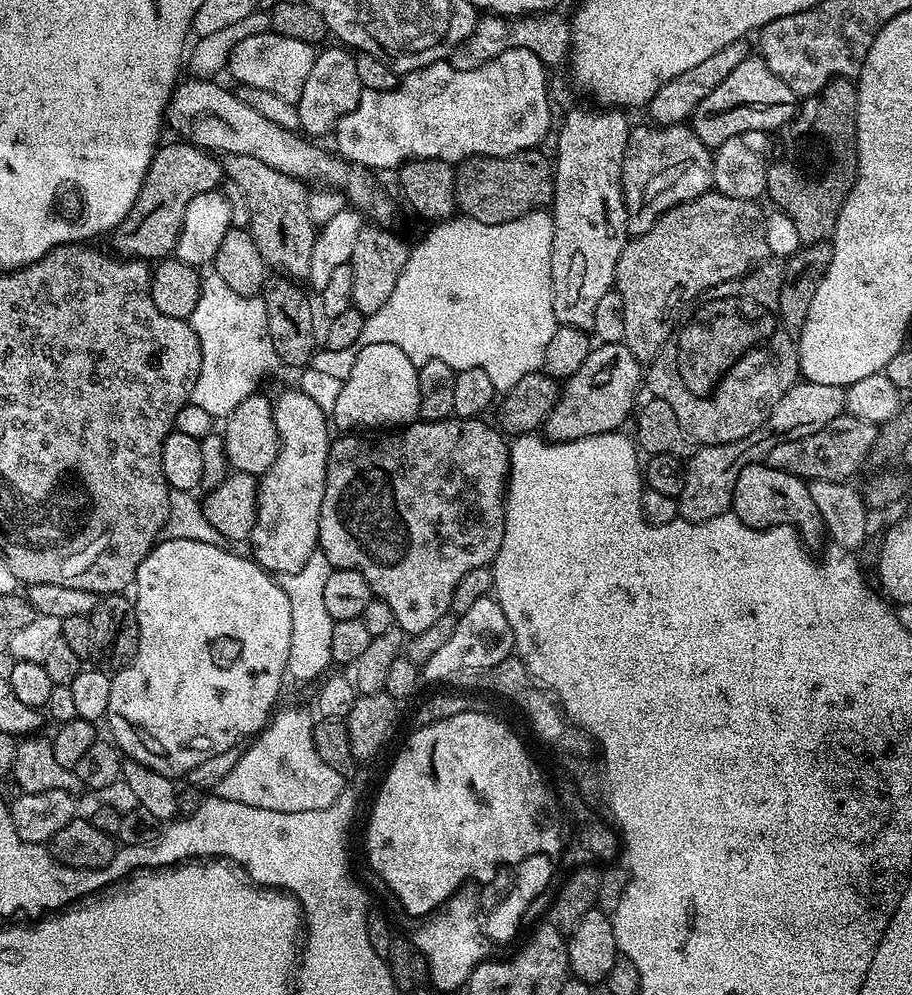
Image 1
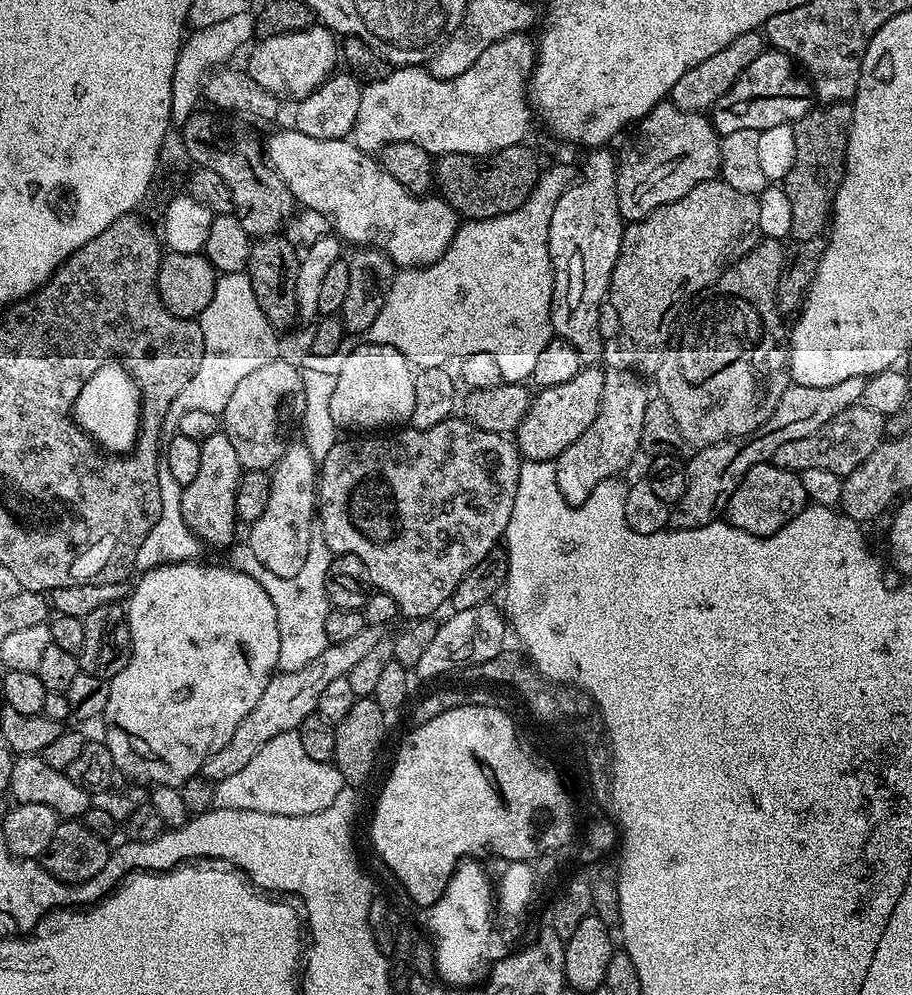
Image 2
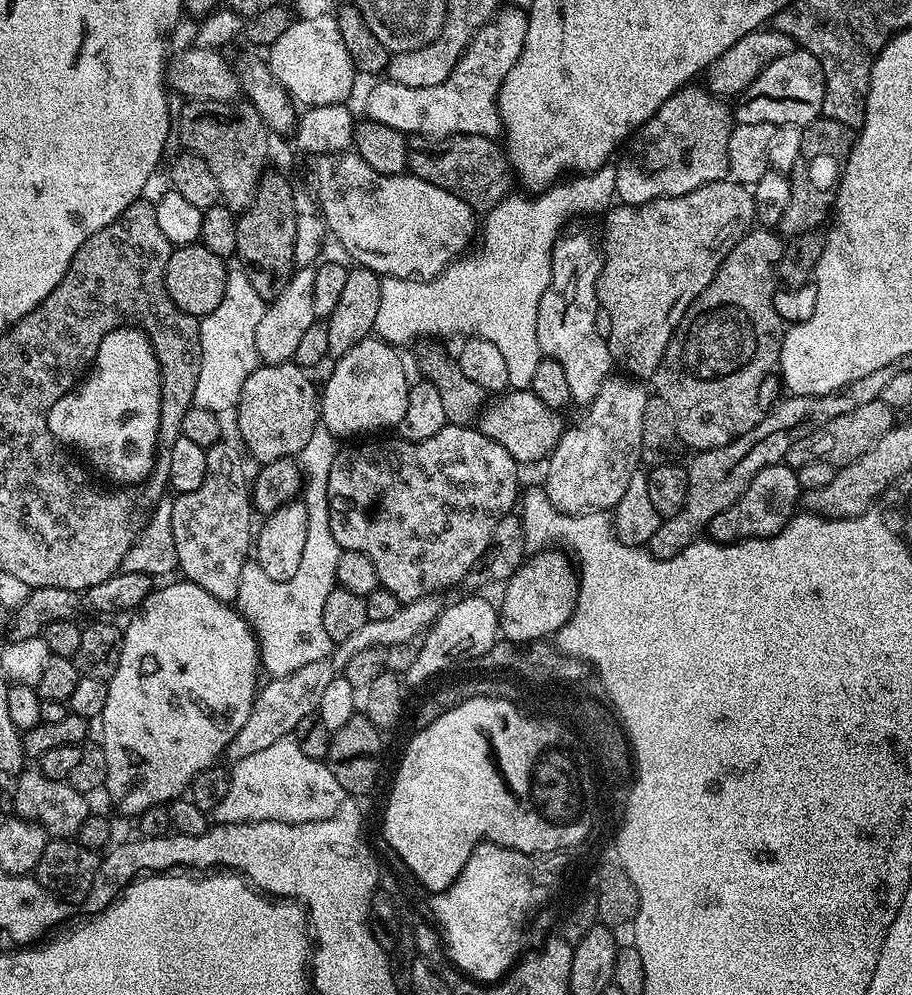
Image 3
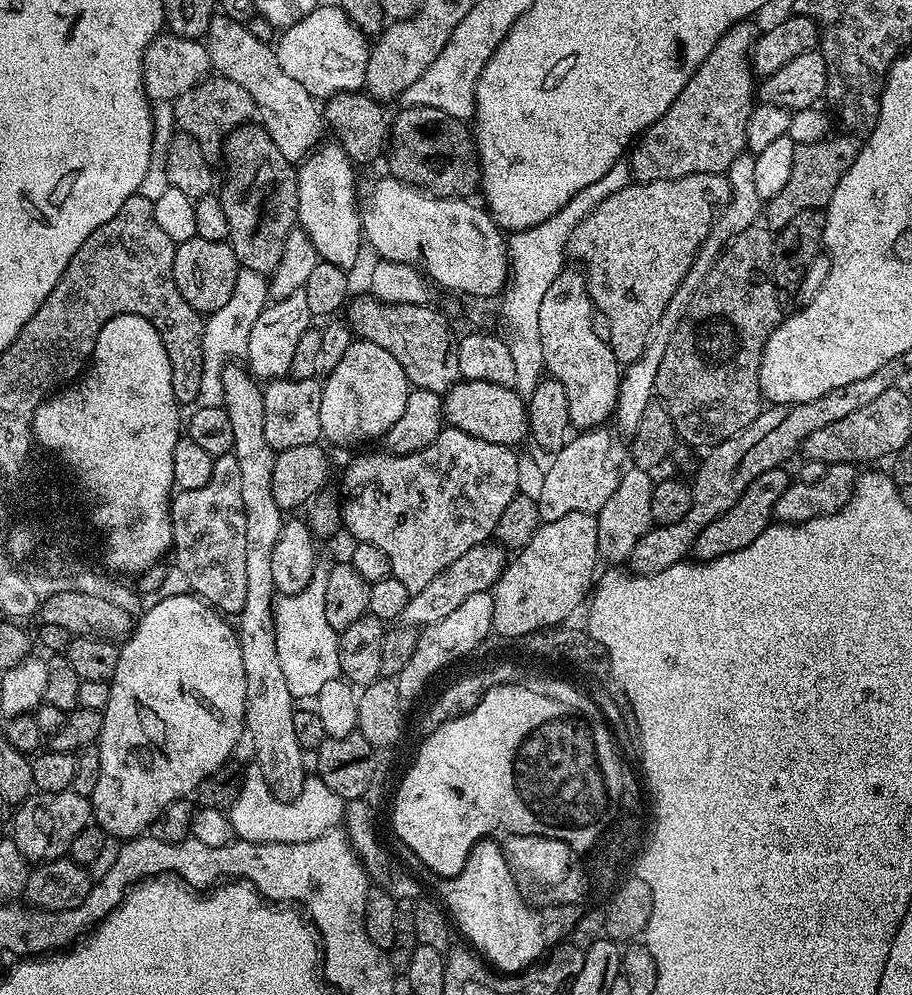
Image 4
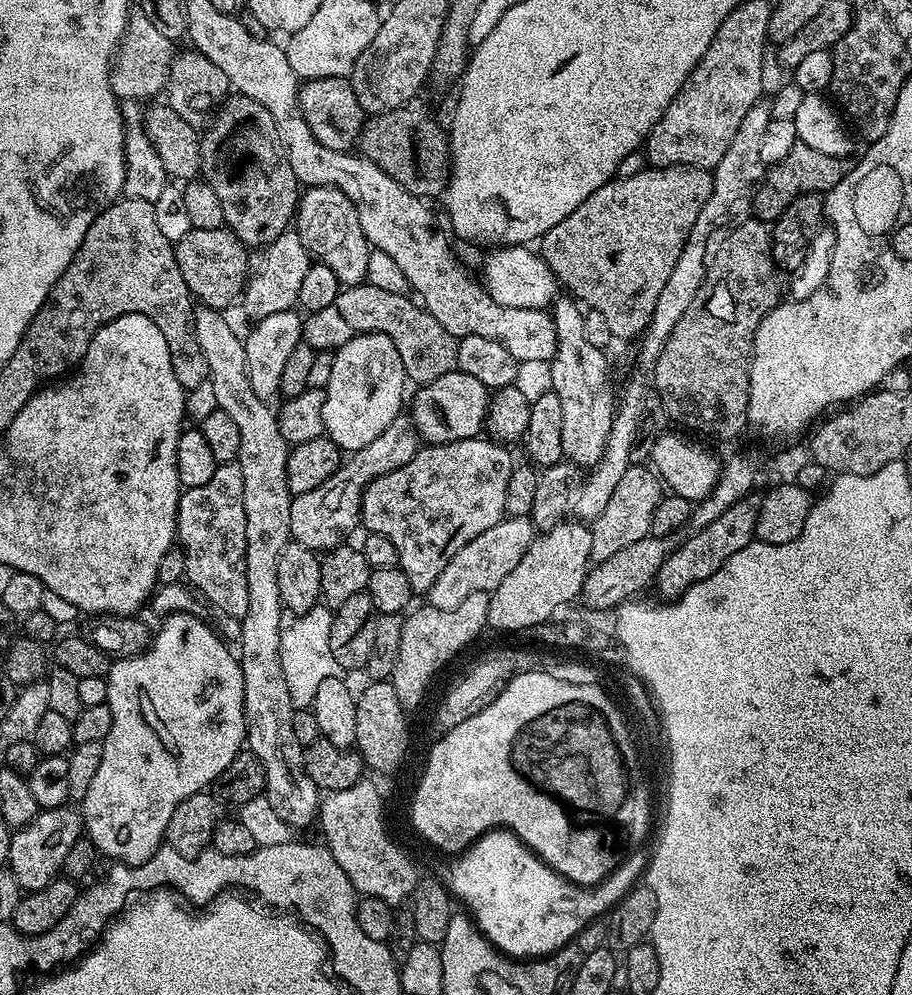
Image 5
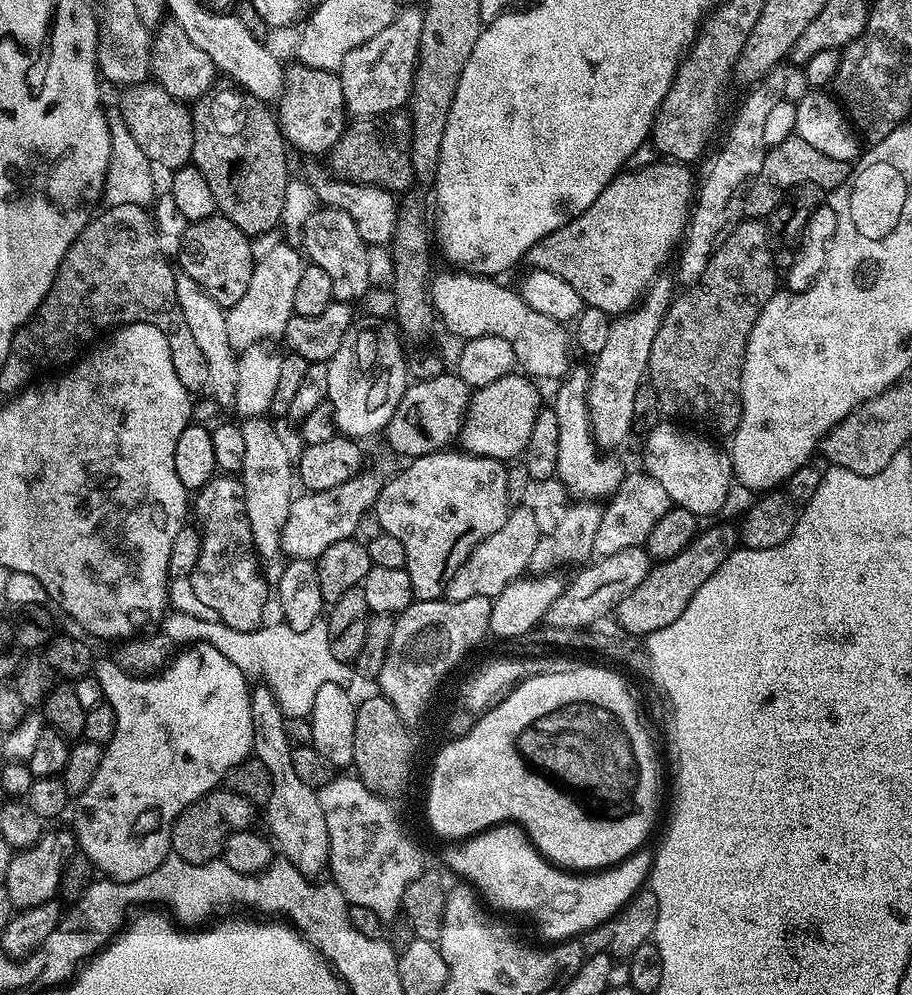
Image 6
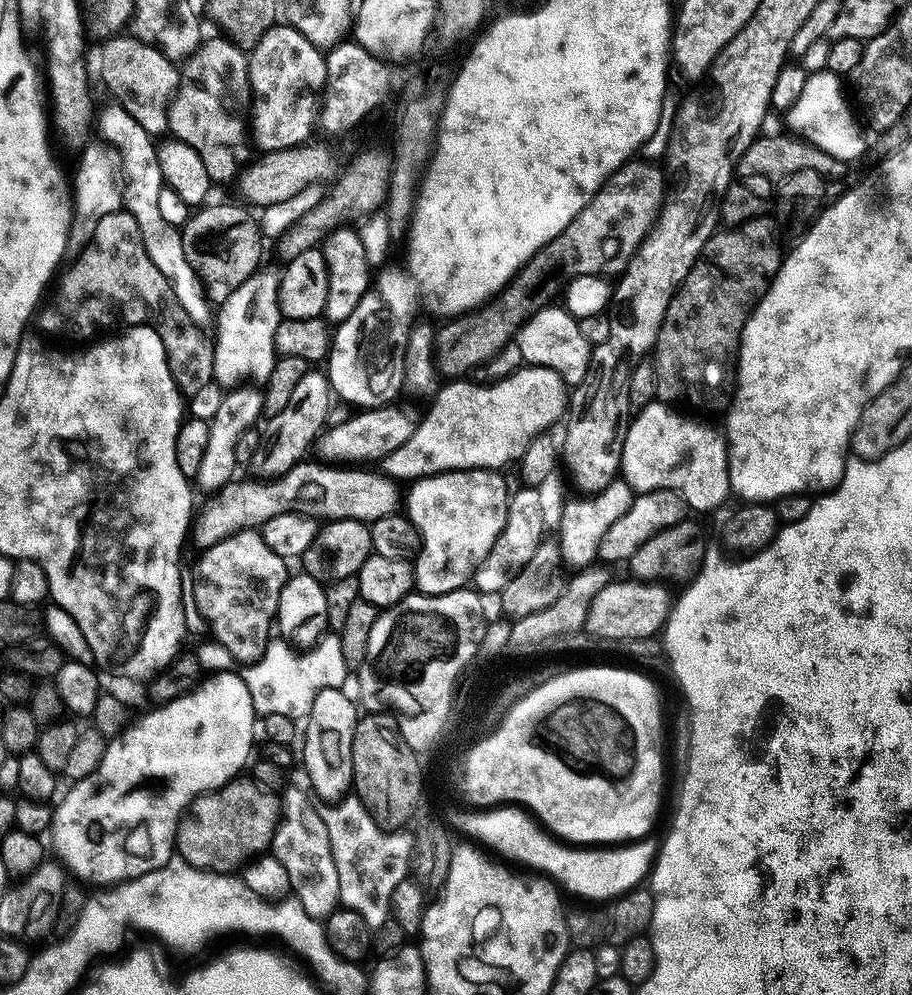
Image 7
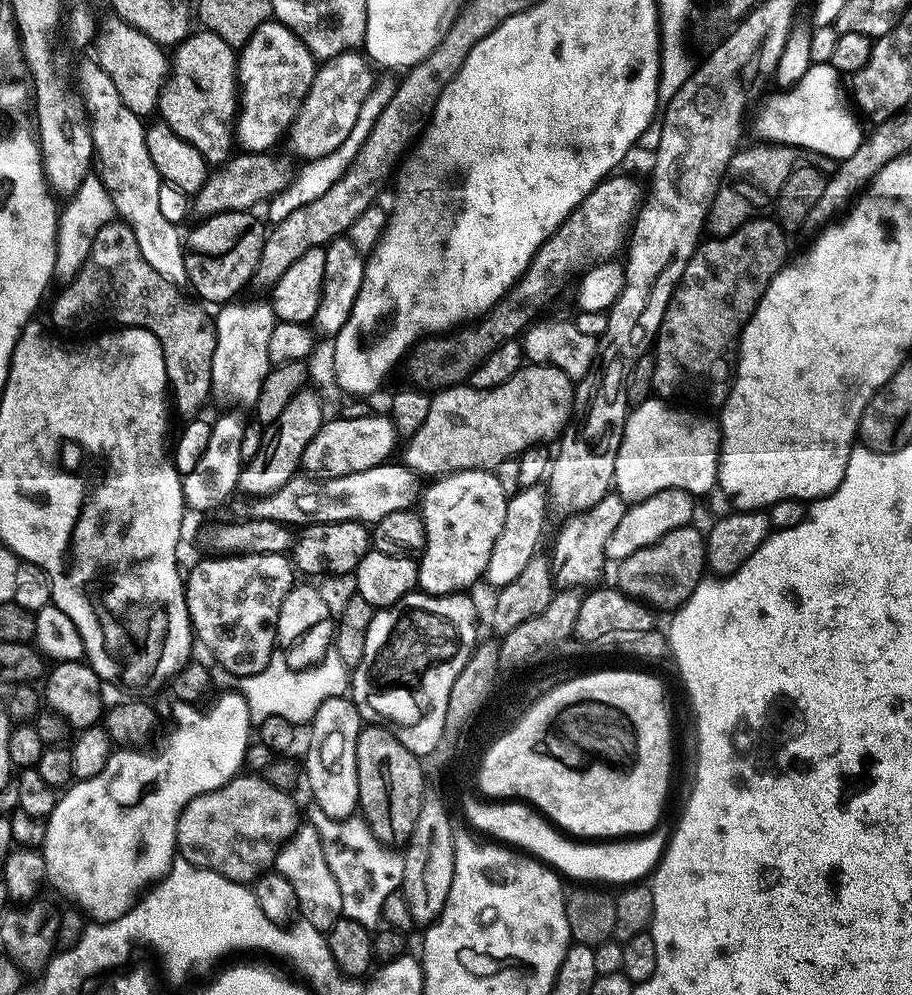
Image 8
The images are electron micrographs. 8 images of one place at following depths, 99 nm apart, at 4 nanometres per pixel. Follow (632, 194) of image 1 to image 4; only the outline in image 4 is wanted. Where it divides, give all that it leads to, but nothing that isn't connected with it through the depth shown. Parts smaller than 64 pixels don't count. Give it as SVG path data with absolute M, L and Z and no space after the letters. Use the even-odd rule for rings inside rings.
M737 22L722 34L706 62L682 86L682 94L674 98L670 110L645 130L631 149L633 181L645 184L690 174L727 173L731 162L746 148L747 120L754 107L750 57L757 35L758 28L752 22Z

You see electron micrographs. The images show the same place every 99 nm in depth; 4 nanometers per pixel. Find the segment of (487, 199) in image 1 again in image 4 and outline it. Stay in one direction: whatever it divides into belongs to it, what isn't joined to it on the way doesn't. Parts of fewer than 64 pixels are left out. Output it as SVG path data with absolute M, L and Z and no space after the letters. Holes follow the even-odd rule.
M404 106L401 109L401 112L397 116L393 115L390 120L390 147L386 152L386 161L388 160L387 171L402 183L414 186L433 196L450 196L453 198L471 197L473 195L471 192L475 193L480 186L480 160L476 157L476 141L473 133L470 131L469 125L454 119L453 116L446 114L442 110L434 110L434 106L414 106L413 108Z

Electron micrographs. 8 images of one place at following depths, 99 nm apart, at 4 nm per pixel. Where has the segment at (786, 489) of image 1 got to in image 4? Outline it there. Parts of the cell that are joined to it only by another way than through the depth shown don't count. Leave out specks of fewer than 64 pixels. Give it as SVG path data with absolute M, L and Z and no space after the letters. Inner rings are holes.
M781 466L766 470L766 474L758 474L758 478L754 478L754 482L750 482L750 486L744 491L742 498L738 498L738 502L730 506L726 514L714 518L714 522L710 522L710 526L706 526L702 534L698 534L691 555L697 561L703 562L716 560L720 556L725 556L727 552L737 552L750 546L750 542L754 542L754 538L758 538L758 534L762 534L773 523L778 498L790 483L788 470L787 467Z

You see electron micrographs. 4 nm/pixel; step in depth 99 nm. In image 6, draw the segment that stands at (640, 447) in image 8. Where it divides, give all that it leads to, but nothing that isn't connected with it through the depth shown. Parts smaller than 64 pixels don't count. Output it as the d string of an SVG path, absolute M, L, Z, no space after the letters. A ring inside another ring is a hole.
M661 422L647 433L643 471L664 487L673 505L690 510L697 518L712 516L723 510L728 495L734 489L732 457L725 449L723 452L715 448L706 437L696 432L687 432L679 426L684 427L676 422Z

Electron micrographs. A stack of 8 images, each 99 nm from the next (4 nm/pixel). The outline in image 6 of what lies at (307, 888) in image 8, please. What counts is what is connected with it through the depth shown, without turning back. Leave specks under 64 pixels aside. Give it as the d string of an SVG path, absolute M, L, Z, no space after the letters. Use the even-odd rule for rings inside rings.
M260 686L253 687L250 692L252 701L250 702L250 714L252 715L252 752L255 759L262 761L268 771L273 782L273 790L266 796L268 802L268 824L272 827L270 831L271 839L274 841L275 847L278 849L279 855L290 861L297 870L307 878L316 878L320 871L329 867L330 838L327 836L326 819L319 806L319 798L317 789L306 786L306 782L302 782L302 778L298 778L298 774L294 774L294 766L290 766L290 754L293 745L286 738L286 730L284 729L285 715L281 711L277 702L272 697L272 693L267 688Z

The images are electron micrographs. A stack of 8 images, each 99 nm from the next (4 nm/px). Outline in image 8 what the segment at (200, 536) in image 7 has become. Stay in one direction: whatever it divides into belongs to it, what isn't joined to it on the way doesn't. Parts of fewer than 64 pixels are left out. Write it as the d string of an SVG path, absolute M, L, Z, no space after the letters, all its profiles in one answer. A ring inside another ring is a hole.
M385 462L370 470L356 474L342 475L341 478L317 480L307 474L297 474L274 494L259 497L251 515L257 520L273 520L285 526L307 526L309 524L329 524L338 521L358 521L366 526L374 526L388 514L398 510L410 510L421 497L422 480L419 473L406 464Z

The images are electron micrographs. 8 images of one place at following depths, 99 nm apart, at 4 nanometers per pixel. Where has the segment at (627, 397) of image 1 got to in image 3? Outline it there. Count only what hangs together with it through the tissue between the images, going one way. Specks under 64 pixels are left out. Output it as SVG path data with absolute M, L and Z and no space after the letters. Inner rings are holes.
M505 391L497 395L496 400L487 405L478 417L478 427L486 438L498 442L510 453L517 462L517 465L536 464L547 461L555 449L556 443L562 438L566 422L560 416L561 413L555 408L546 406L542 398L538 398L532 391L524 392Z

